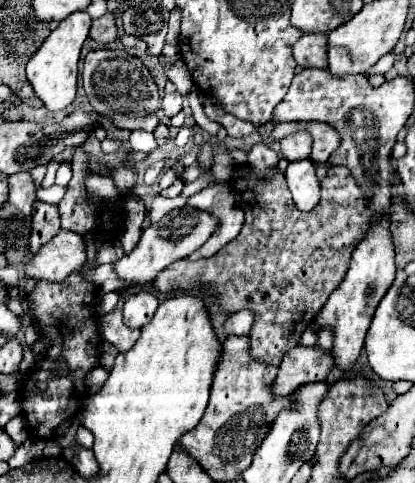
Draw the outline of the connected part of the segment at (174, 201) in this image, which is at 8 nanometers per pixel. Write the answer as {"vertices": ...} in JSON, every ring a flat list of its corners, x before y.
{"vertices":[[181,195,175,198,164,198,157,196,152,203,152,209,149,211,151,224,157,224,170,210,181,208,188,201,188,198]]}

